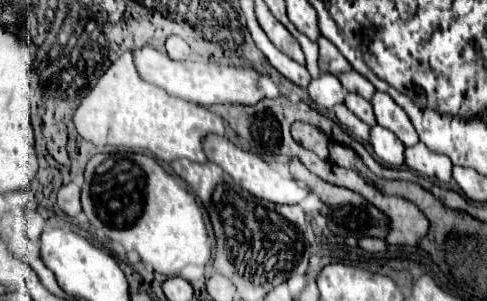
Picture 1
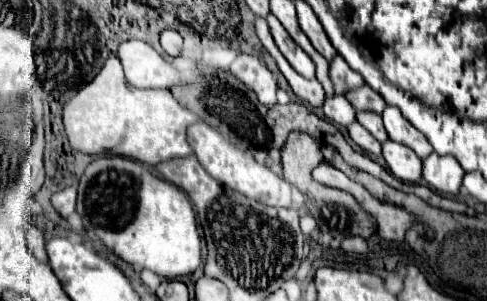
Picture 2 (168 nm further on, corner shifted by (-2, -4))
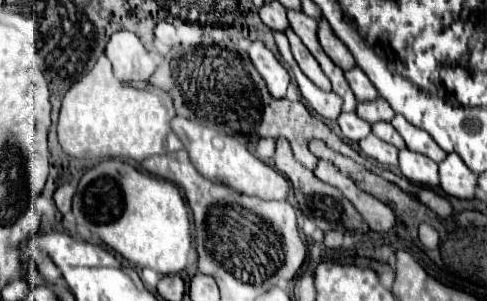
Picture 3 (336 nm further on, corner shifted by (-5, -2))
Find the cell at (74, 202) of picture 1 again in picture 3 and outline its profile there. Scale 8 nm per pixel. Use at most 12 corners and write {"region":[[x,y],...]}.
{"region":[[64,184],[54,192],[62,214],[70,212],[74,188]]}

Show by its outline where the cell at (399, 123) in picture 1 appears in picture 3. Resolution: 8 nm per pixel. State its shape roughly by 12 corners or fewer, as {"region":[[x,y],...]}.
{"region":[[402,114],[390,124],[412,152],[442,162],[444,152],[424,130]]}

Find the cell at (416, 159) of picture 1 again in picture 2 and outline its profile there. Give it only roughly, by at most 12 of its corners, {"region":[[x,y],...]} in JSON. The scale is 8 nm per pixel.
{"region":[[453,156],[423,160],[423,180],[441,194],[459,194],[465,172]]}

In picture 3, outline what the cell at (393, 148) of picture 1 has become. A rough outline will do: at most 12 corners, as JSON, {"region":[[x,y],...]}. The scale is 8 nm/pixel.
{"region":[[404,148],[398,166],[410,182],[438,186],[438,164]]}

